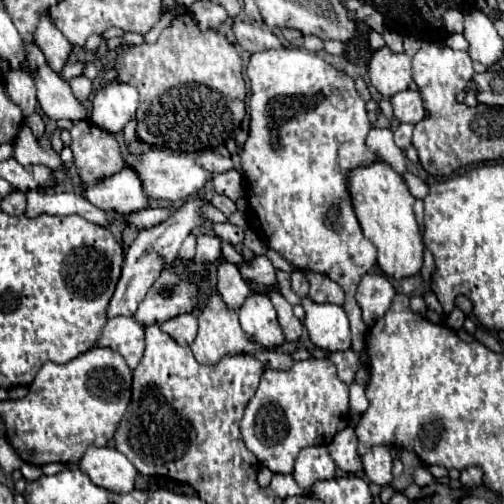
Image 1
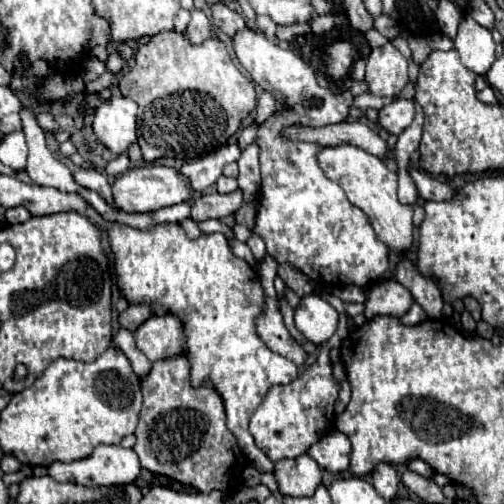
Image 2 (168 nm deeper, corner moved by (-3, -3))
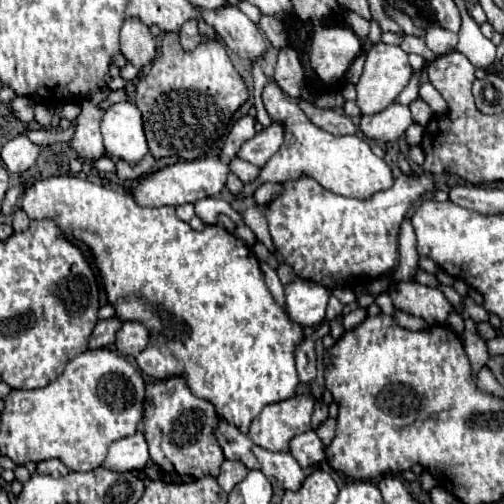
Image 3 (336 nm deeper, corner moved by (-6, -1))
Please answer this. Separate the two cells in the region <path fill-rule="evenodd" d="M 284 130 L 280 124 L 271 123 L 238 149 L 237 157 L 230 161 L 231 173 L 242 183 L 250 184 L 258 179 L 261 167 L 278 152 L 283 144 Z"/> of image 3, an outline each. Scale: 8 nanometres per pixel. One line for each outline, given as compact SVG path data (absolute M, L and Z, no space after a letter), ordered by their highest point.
M271 123L267 129L258 132L238 149L237 158L263 167L266 161L278 152L283 144L284 130L280 124Z
M234 158L234 160L229 163L231 173L238 176L242 183L250 184L258 179L258 176L261 172L261 167L254 166L250 162L245 162L239 158Z

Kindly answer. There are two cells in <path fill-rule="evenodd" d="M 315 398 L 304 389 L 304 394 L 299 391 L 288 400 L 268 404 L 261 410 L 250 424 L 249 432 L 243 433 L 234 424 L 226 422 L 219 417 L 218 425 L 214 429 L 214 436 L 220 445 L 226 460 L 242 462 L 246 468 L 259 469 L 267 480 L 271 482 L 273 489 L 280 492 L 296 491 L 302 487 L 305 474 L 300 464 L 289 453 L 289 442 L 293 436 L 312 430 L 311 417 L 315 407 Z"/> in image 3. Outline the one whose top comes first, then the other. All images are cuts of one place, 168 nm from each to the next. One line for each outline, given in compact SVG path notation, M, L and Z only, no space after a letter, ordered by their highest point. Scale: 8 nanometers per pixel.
M304 389L288 400L268 404L250 424L247 435L250 440L272 452L289 451L293 436L312 430L311 417L315 398Z
M219 417L218 425L214 429L214 436L216 436L216 441L218 441L226 460L242 462L249 469L259 469L259 471L262 471L266 475L267 480L271 482L275 491L278 491L278 488L280 488L280 492L286 490L296 491L302 487L305 474L300 464L294 460L294 457L290 455L289 451L272 452L272 450L266 450L260 448L260 446L256 446L250 440L247 433L243 433L239 428L234 427L234 424L226 422L222 417Z

